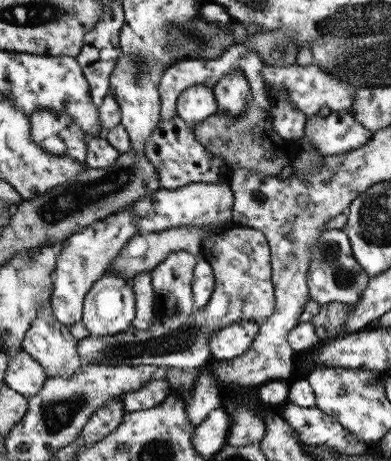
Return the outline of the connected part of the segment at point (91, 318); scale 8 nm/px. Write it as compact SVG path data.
M107 272L100 278L83 303L83 325L89 335L108 336L120 334L131 328L138 309L135 307L135 285L133 281L116 272Z

